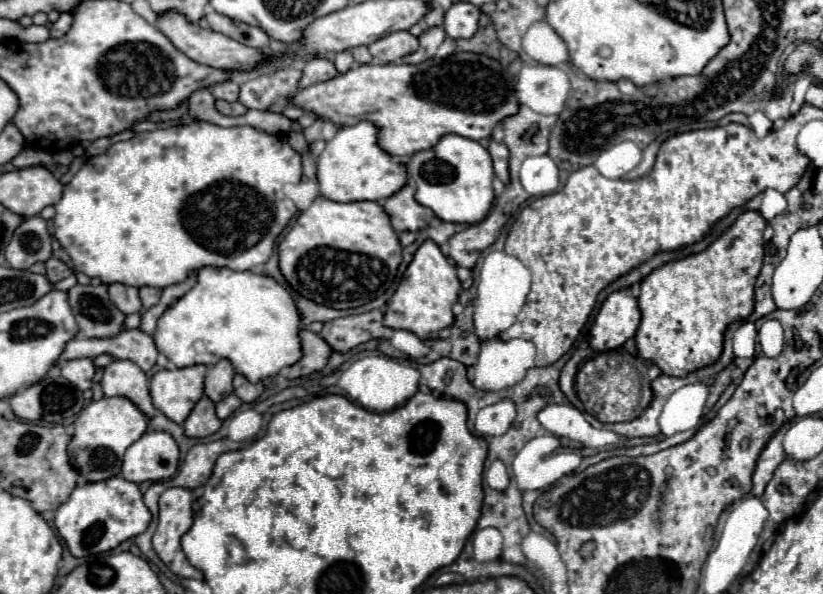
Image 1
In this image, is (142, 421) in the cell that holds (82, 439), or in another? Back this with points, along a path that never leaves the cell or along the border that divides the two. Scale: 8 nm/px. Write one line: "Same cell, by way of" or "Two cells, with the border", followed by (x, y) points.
Same cell, by way of (92, 442)

